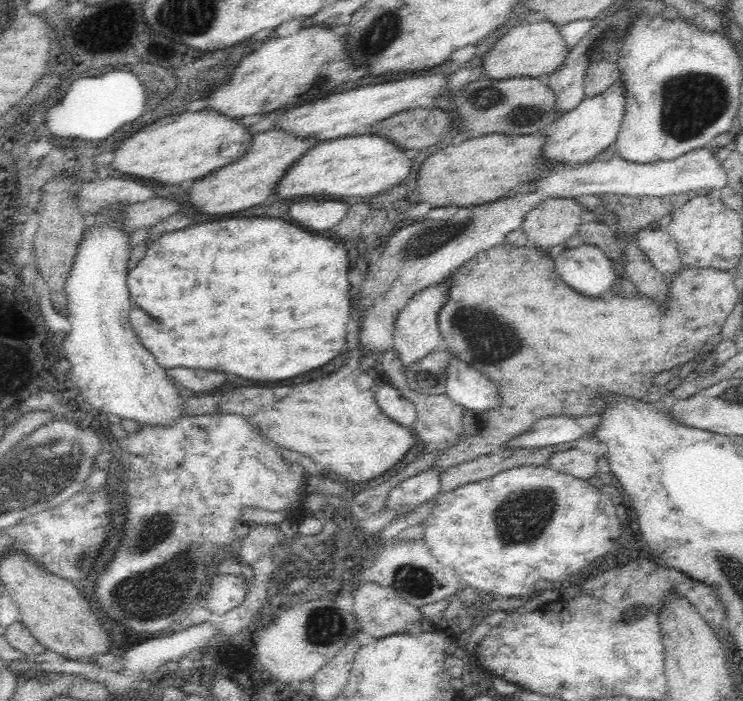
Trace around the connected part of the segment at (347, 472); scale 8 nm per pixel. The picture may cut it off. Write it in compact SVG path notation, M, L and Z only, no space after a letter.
M350 352L338 372L320 380L276 388L242 386L224 394L191 395L182 402L184 415L237 414L274 444L309 456L335 479L354 486L366 485L392 468L419 442L412 430L396 424L380 410L375 401L376 384L358 364L360 359L352 358Z

